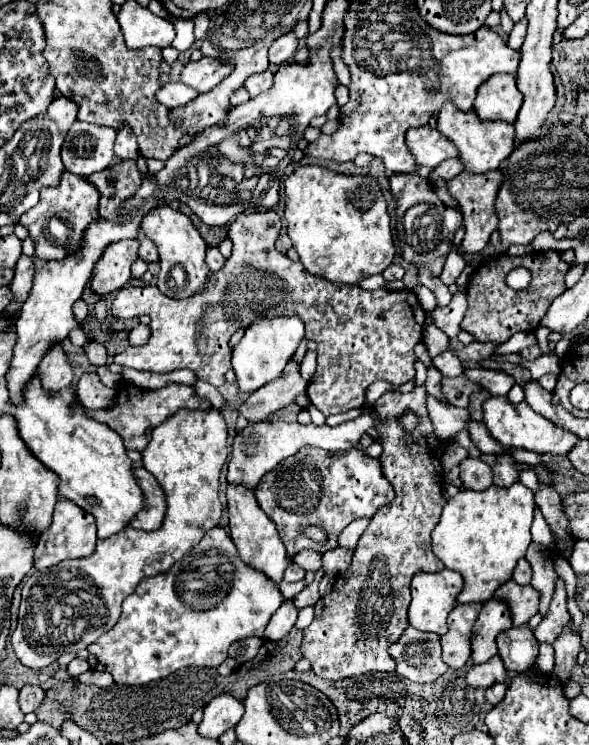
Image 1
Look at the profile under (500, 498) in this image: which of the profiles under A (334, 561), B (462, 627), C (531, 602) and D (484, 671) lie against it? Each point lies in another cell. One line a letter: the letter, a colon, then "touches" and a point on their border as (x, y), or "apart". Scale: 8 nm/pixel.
A: apart
B: touches (470, 603)
C: touches (499, 586)
D: apart

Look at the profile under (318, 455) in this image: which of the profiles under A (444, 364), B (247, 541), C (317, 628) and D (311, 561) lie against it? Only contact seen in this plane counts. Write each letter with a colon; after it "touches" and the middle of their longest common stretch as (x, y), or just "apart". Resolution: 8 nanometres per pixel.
A: apart
B: touches (273, 522)
C: touches (389, 484)
D: touches (308, 549)

